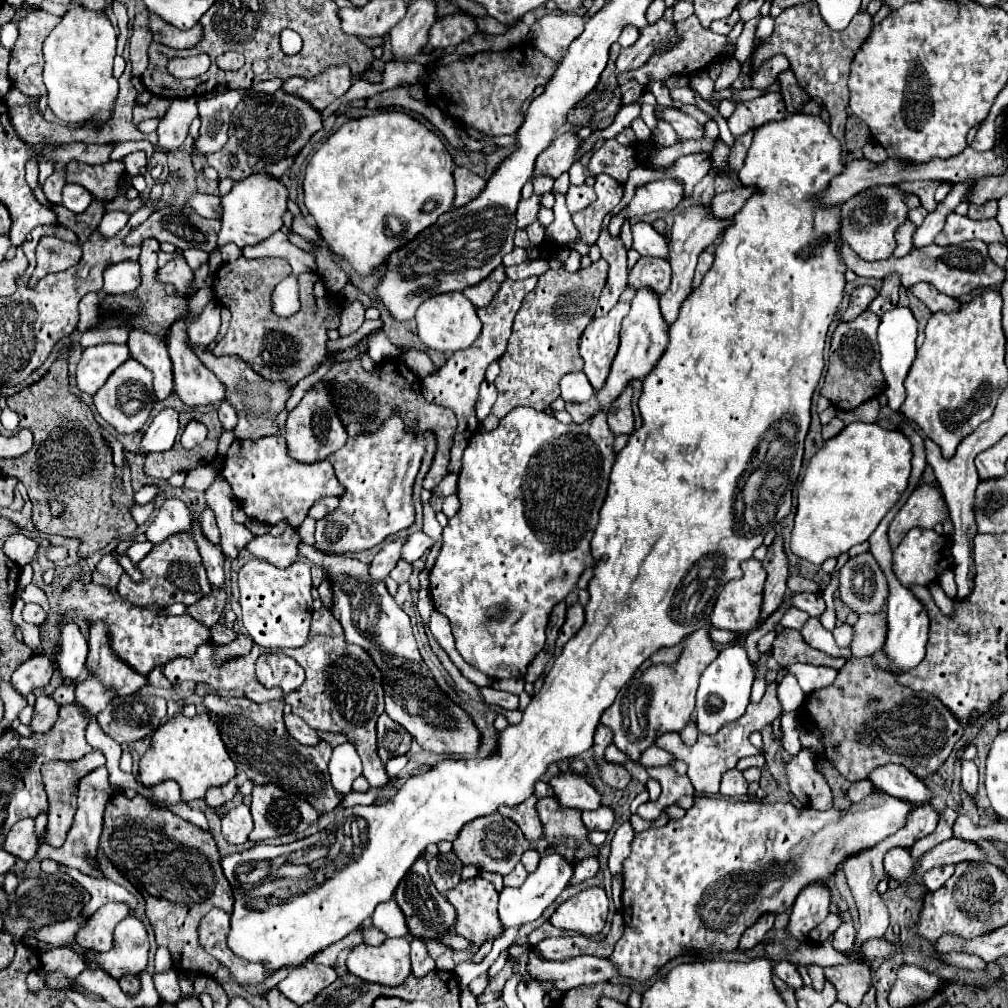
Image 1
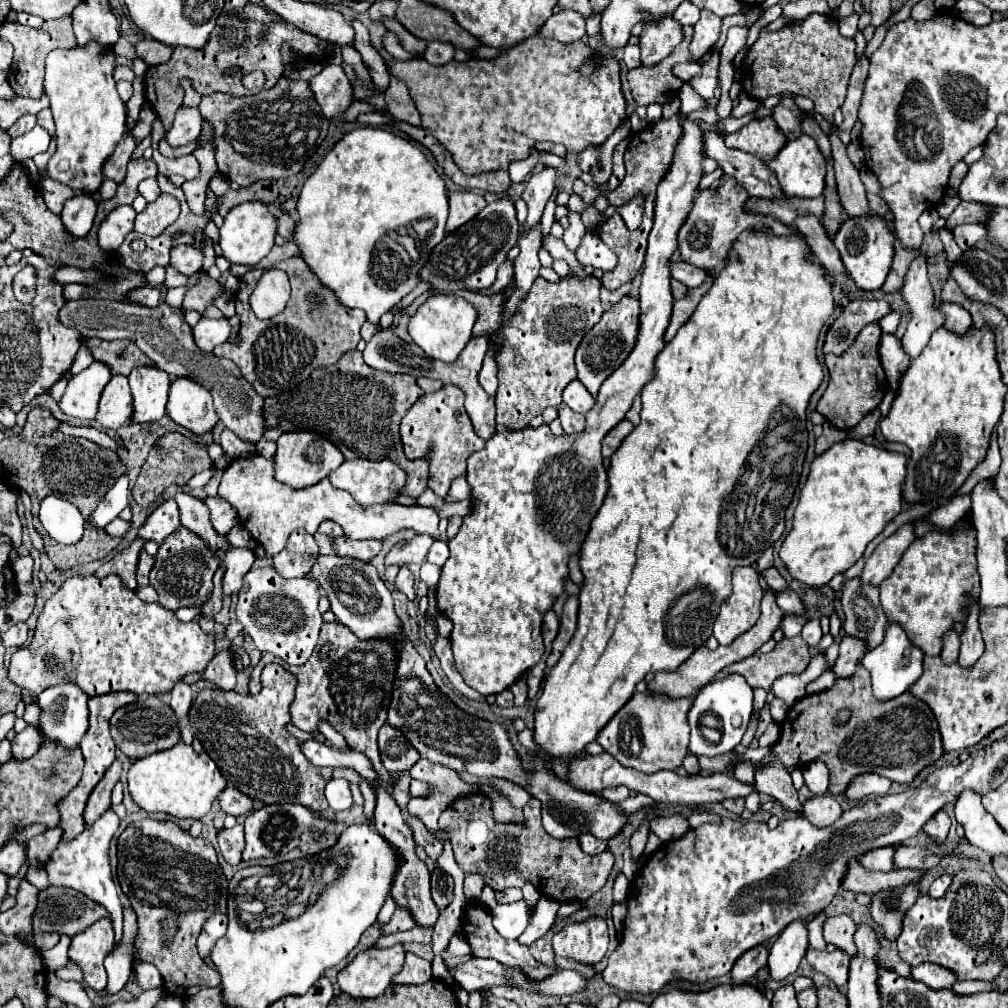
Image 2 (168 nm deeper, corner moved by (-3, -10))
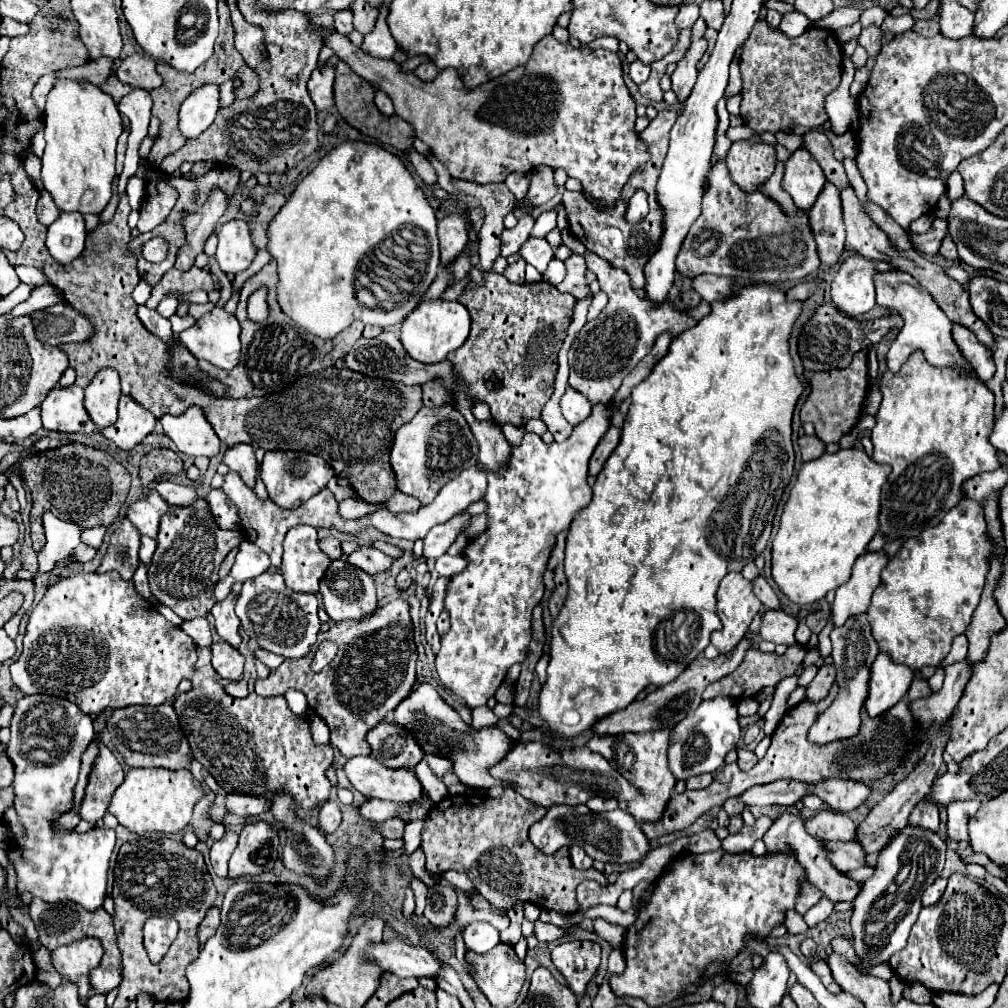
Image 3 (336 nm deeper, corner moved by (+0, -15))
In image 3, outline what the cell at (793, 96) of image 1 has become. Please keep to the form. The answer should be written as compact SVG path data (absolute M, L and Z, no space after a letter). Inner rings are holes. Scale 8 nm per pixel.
M827 182L809 210L809 224L817 242L817 252L823 264L833 264L841 258L845 248L845 226L841 214L839 190Z

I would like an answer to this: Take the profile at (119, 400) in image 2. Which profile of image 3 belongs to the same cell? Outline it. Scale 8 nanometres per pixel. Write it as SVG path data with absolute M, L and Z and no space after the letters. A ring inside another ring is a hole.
M113 368L101 370L85 388L85 410L99 430L115 424L117 404L121 396L119 374Z

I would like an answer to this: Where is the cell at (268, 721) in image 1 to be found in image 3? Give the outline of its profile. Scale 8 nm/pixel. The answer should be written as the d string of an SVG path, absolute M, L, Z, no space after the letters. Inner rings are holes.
M203 680L199 688L179 694L173 708L189 740L193 756L205 766L205 770L227 794L247 792L249 796L273 796L275 792L287 792L305 812L315 810L329 798L331 784L327 784L325 772L333 762L333 748L329 744L313 744L309 720L293 714L285 696L261 698L253 692L247 698L233 698L215 680Z

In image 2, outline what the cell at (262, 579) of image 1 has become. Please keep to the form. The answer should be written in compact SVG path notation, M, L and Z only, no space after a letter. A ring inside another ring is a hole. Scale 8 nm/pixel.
M254 567L246 575L242 591L238 593L236 615L260 651L278 655L288 665L302 665L308 661L318 643L318 633L322 627L318 601L320 593L314 579L284 579L272 567Z

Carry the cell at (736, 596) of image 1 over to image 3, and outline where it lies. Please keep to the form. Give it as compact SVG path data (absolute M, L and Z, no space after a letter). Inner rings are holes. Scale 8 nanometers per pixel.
M729 572L717 590L717 612L723 628L711 634L711 644L721 654L735 648L749 630L759 608L761 602L751 592L751 582L745 580L741 572Z

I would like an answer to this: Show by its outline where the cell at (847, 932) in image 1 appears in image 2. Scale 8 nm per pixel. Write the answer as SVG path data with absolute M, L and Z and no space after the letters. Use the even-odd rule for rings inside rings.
M809 948L806 952L806 959L812 969L826 975L836 987L844 987L848 979L848 963L850 957L842 955L842 951L820 951Z

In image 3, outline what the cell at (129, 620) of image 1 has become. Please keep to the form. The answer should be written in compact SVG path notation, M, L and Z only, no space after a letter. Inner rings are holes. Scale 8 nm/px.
M117 572L75 574L47 588L43 600L33 608L23 652L11 664L13 684L23 694L51 694L75 702L85 714L99 714L107 708L133 704L159 706L177 694L183 678L193 678L197 664L197 644L177 626L167 622L155 606L141 598L133 582L125 582Z

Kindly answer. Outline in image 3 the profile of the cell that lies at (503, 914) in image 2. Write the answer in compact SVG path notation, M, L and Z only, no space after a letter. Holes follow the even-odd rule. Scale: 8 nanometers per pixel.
M471 922L463 932L463 940L467 950L475 950L479 954L485 954L497 944L501 944L499 930L489 922Z

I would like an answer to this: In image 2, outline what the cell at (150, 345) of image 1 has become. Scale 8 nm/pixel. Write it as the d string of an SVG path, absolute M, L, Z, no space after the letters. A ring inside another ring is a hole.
M136 367L130 377L132 415L130 423L154 423L166 415L168 375L156 367Z

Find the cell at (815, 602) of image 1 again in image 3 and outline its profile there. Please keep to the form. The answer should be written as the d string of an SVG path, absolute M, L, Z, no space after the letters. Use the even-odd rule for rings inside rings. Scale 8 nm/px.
M757 578L753 580L753 592L755 596L763 602L763 606L767 610L781 610L781 602L777 598L777 594L773 592L773 588L769 586L769 582L765 578Z

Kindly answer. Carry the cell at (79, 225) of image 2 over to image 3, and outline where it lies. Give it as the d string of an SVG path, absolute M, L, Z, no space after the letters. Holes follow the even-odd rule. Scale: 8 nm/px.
M61 212L61 216L49 226L47 248L57 262L69 264L71 260L81 256L85 238L87 238L87 230L85 230L83 214Z

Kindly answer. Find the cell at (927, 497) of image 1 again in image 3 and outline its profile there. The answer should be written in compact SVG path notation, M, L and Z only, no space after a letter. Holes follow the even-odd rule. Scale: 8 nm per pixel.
M865 552L857 558L851 578L837 588L833 608L835 626L845 624L851 614L867 612L873 590L879 586L879 574L887 566L889 558L881 552Z

